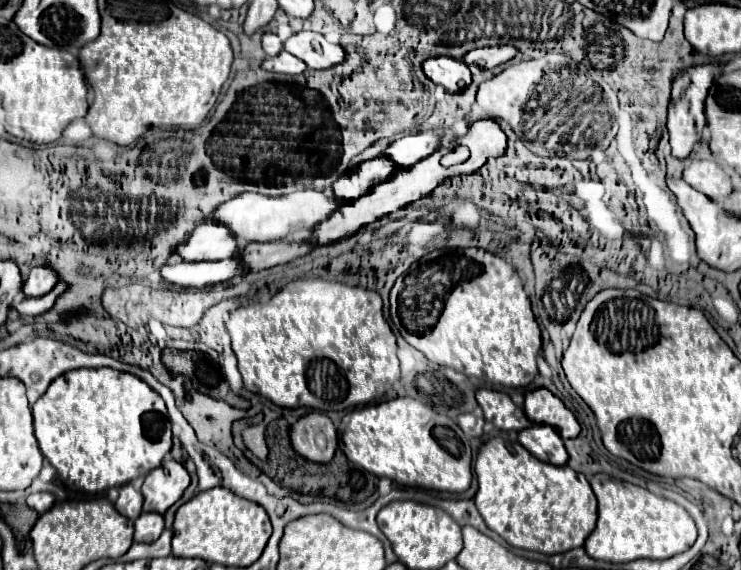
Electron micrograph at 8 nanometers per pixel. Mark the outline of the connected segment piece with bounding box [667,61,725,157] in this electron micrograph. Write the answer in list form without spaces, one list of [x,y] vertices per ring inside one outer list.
[[[713,61],[707,65],[695,65],[695,67],[687,67],[683,69],[675,79],[673,79],[673,87],[671,87],[671,103],[669,103],[669,119],[667,119],[667,129],[669,129],[669,143],[671,143],[671,153],[675,157],[687,157],[693,151],[693,145],[701,139],[701,131],[705,127],[705,115],[703,115],[703,107],[705,107],[705,99],[707,99],[707,91],[713,85],[715,75],[721,73],[721,69],[725,67],[725,63],[721,61]]]

